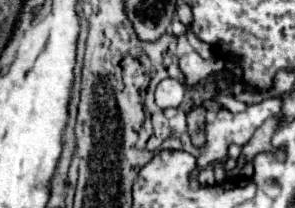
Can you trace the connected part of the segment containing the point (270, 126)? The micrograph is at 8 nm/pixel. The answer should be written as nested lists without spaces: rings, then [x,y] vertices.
[[[270,119],[270,121],[266,121],[266,123],[254,133],[254,137],[250,139],[250,143],[242,149],[242,155],[244,155],[246,159],[252,159],[256,153],[270,149],[270,137],[272,137],[272,133],[274,133],[274,125],[276,125],[276,121]]]

